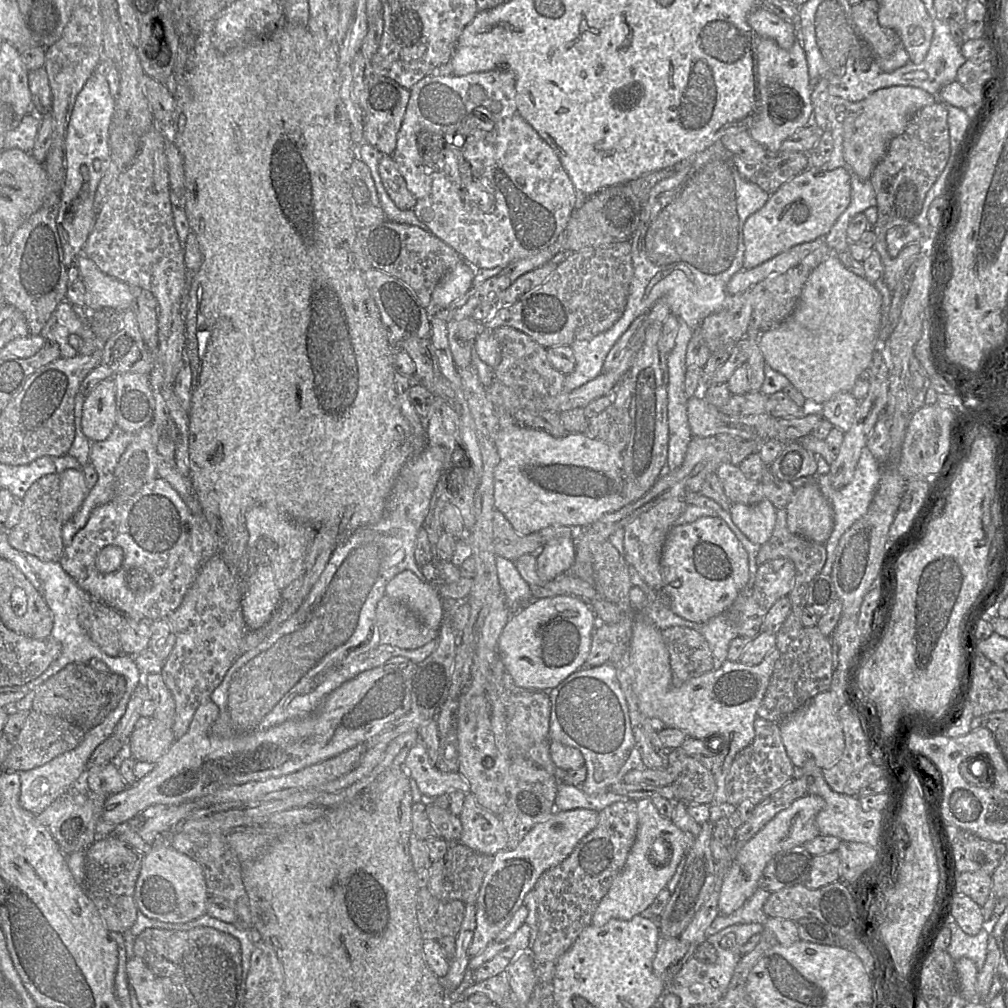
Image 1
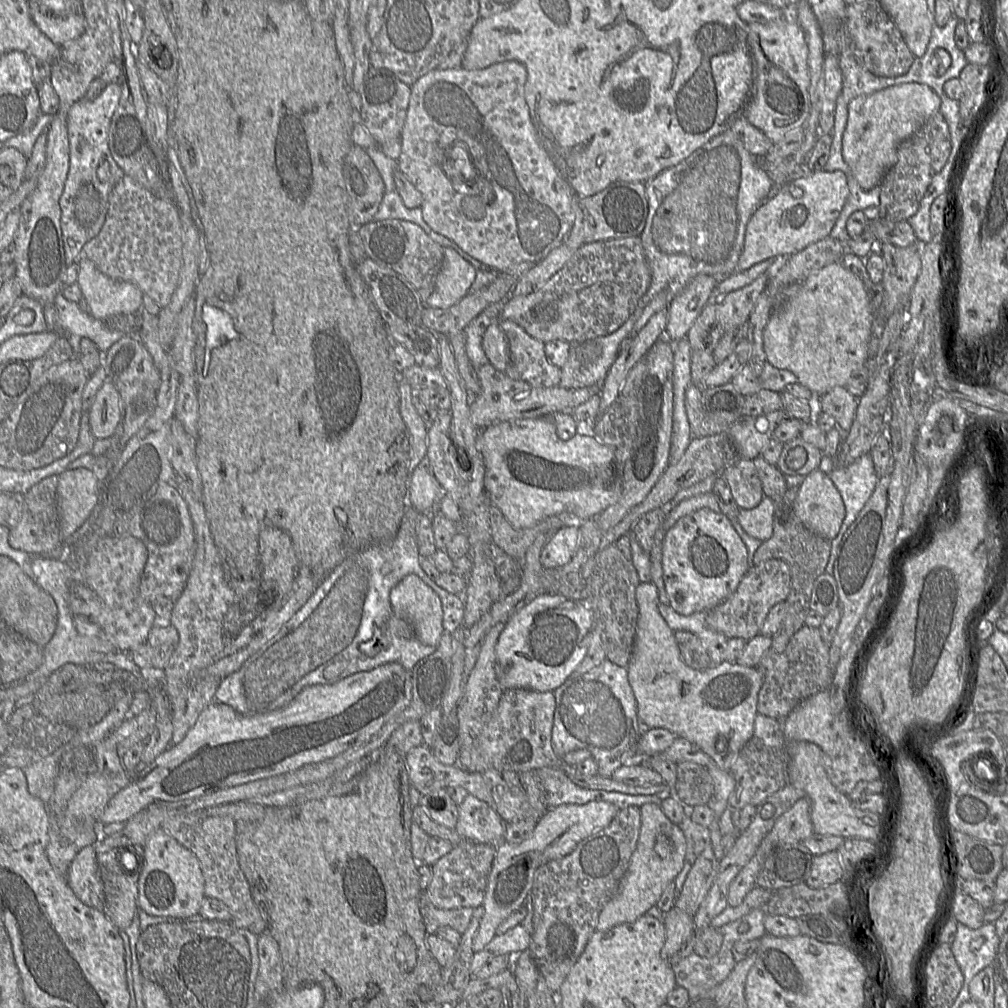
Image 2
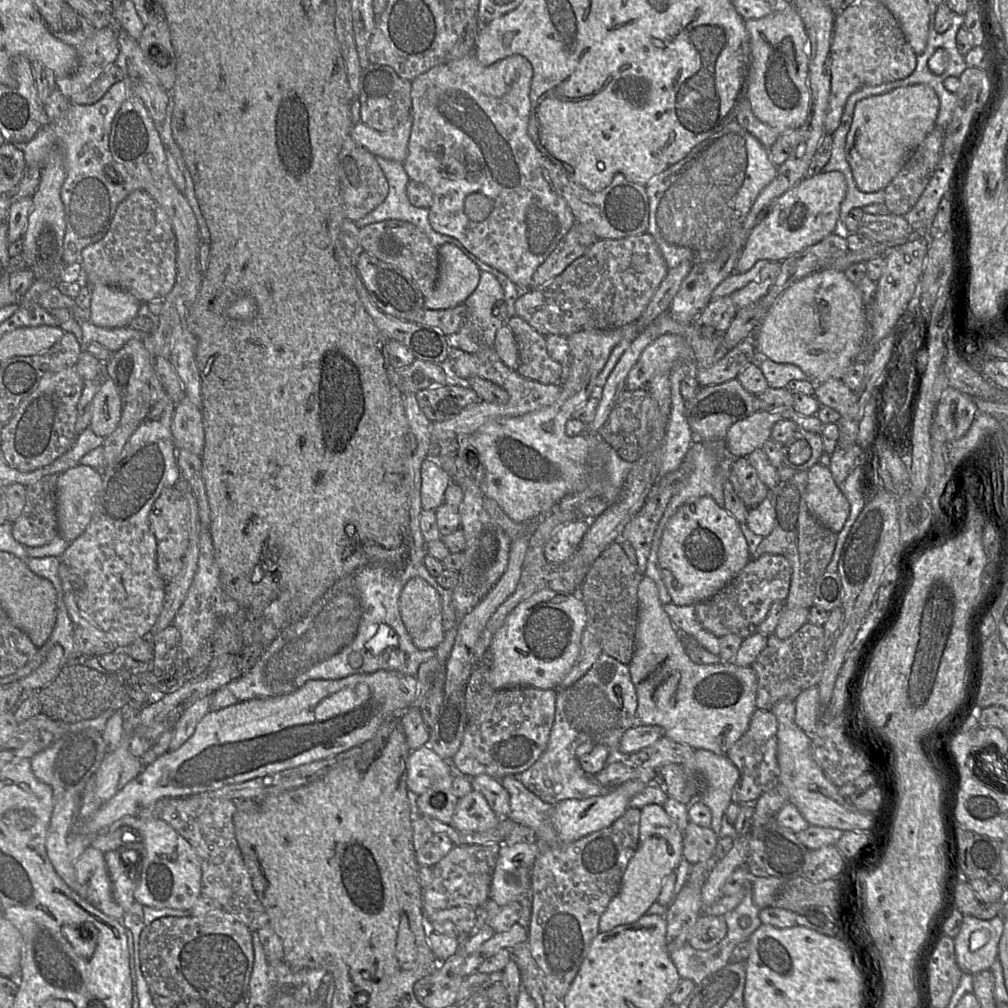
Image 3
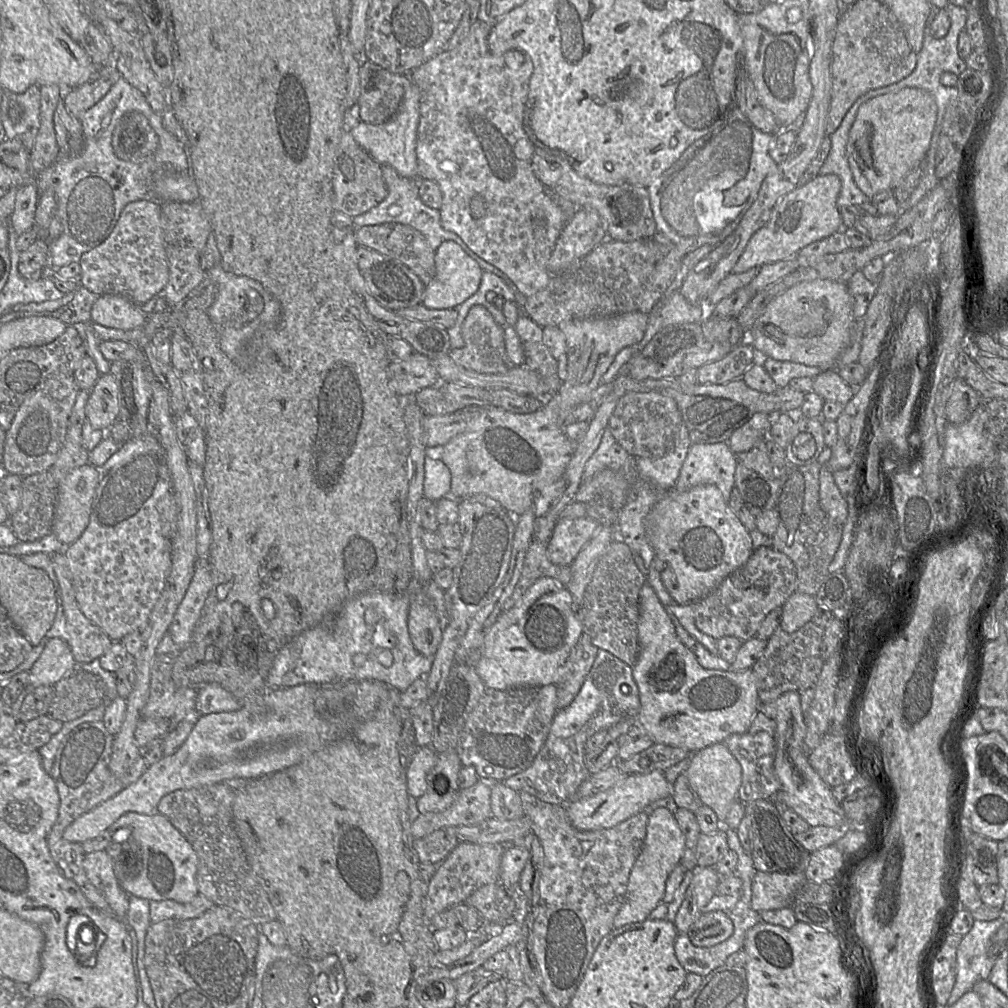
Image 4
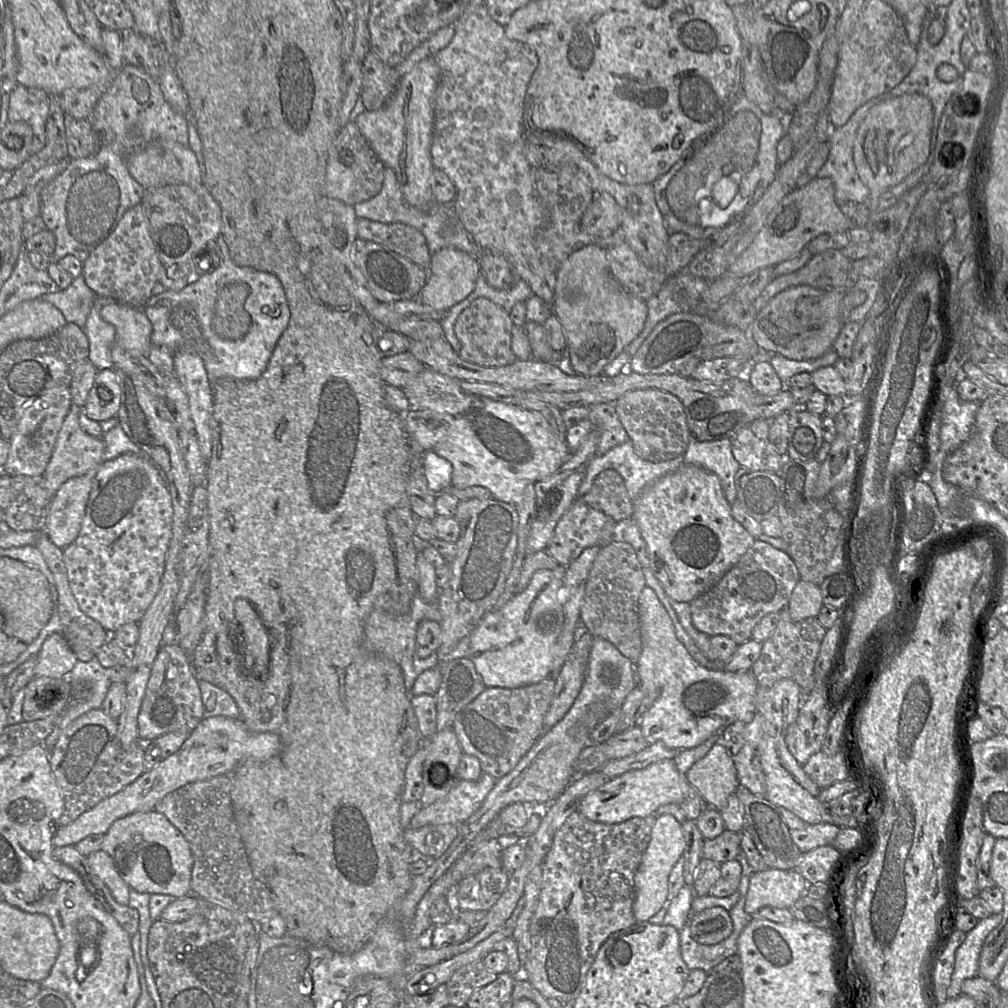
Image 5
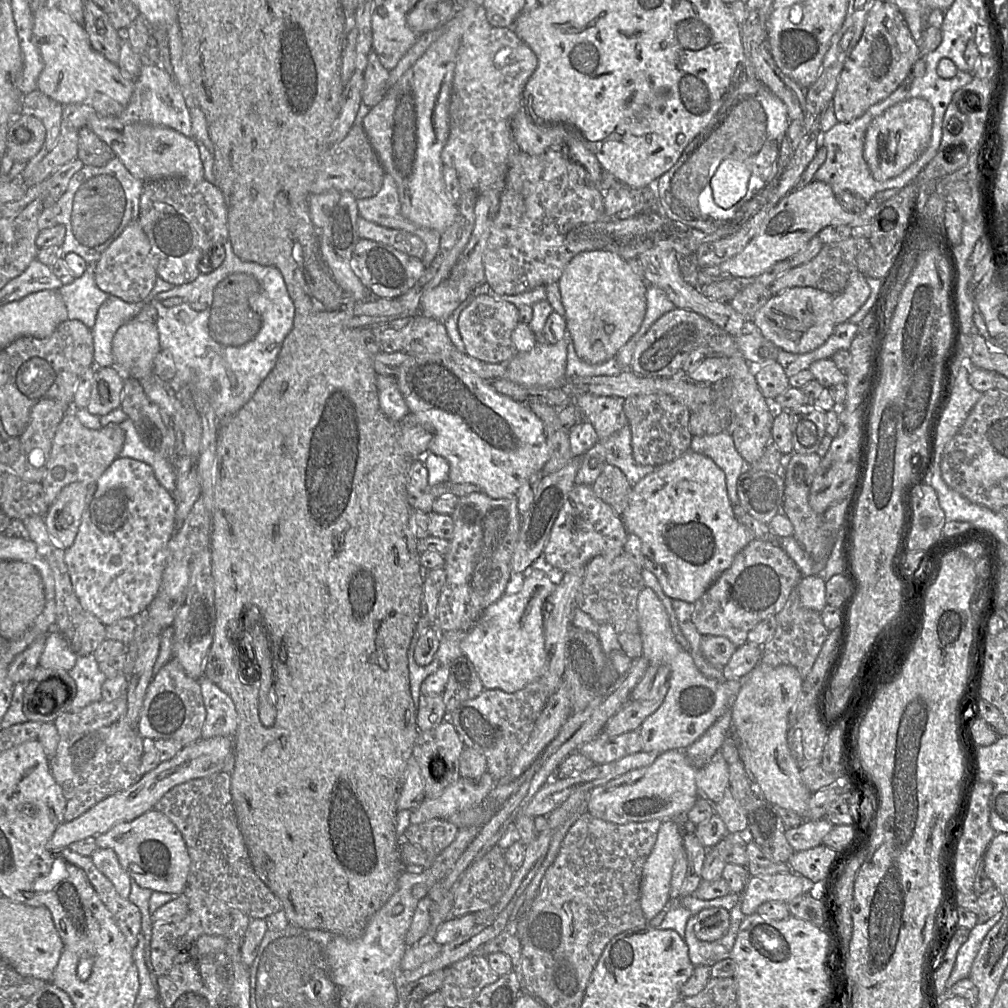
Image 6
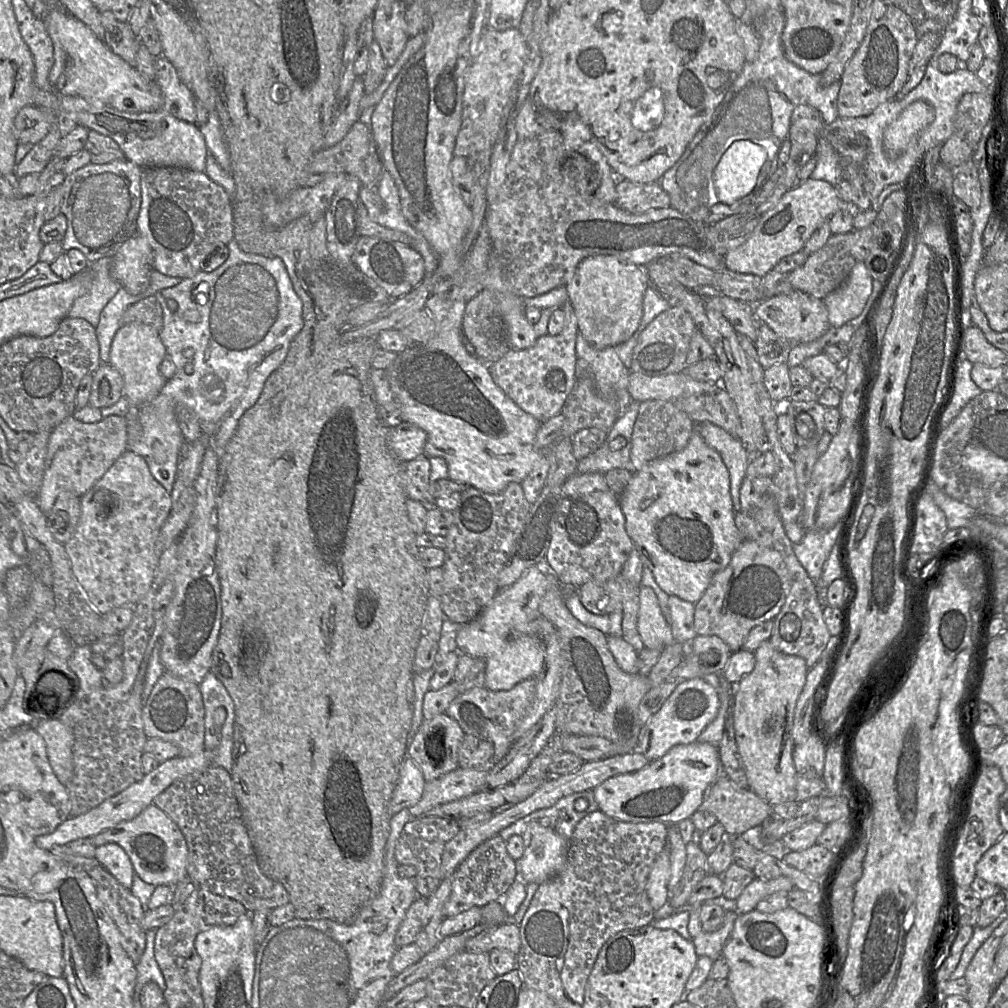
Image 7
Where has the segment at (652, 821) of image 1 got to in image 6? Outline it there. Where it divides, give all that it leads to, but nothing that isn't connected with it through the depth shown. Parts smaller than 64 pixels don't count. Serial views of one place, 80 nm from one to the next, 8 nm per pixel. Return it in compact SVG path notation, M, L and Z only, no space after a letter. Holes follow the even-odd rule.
M672 820L661 822L653 849L644 863L640 883L640 904L648 921L666 909L670 904L670 883L678 852L683 849L683 835L680 826Z

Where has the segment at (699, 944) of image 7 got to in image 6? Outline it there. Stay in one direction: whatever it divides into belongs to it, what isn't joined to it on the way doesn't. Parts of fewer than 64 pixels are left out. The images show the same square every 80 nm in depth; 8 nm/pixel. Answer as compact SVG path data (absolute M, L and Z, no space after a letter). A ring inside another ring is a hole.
M741 901L729 911L730 926L727 933L713 942L700 941L694 932L696 915L686 924L684 941L688 946L688 956L694 966L712 967L717 962L730 958L741 922L746 917L741 911Z

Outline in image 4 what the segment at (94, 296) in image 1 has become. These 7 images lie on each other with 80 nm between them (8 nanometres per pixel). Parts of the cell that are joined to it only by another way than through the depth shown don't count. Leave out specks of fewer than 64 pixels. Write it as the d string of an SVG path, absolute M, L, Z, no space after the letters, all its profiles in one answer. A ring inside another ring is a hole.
M105 294L98 296L91 312L91 322L106 328L129 331L143 329L146 315L129 299Z

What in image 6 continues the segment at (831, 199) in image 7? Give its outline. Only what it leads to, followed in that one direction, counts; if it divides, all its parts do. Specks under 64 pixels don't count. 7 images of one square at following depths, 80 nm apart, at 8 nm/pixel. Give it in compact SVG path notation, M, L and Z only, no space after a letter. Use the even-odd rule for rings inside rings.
M813 180L801 189L793 189L768 213L756 235L746 247L718 267L725 275L754 279L779 261L790 259L829 225L850 225L857 215L846 211L838 202L832 188L825 182Z

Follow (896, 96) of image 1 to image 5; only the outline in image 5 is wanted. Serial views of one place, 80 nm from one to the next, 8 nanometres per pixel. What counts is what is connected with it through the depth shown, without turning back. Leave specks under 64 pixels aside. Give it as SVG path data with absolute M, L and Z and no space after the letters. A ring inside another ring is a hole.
M907 93L881 101L869 110L855 135L853 161L859 178L869 189L864 203L870 214L877 211L879 196L884 191L900 183L926 162L932 124L932 103L918 93Z

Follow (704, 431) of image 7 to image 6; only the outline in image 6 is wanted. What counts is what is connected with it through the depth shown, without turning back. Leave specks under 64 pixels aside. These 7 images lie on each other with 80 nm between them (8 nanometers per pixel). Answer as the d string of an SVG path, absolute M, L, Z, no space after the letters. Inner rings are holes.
M732 435L693 436L690 449L708 456L723 470L729 500L733 506L738 504L737 480L748 464L735 448Z

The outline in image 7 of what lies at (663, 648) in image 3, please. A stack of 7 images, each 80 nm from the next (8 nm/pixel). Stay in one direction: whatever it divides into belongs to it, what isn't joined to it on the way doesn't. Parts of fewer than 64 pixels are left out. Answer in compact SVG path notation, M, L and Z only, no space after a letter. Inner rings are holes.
M641 586L637 629L645 648L663 649L675 642L671 626L662 614L654 590ZM702 677L684 680L676 686L661 708L642 726L634 752L642 754L652 762L664 756L676 745L695 742L705 727L716 717L718 709L718 694Z

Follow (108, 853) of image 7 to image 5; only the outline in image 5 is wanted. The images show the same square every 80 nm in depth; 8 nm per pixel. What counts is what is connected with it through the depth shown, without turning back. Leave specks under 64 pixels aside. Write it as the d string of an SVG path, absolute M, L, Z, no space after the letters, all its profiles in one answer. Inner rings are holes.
M99 850L87 856L88 864L110 890L113 898L121 905L128 905L130 887L121 877L114 859L105 851Z

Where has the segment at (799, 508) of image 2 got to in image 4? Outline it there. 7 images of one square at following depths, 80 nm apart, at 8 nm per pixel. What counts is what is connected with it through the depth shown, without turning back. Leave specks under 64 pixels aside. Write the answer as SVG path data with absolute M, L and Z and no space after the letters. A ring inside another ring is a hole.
M825 466L819 471L819 501L821 508L838 525L848 518L848 503L835 484L833 473Z

